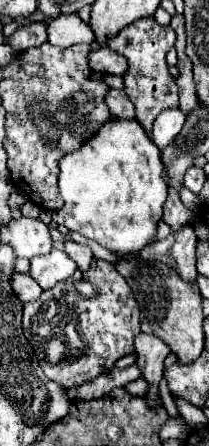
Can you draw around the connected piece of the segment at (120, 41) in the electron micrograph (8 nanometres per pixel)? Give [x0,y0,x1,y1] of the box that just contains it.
[106,18,178,132]

